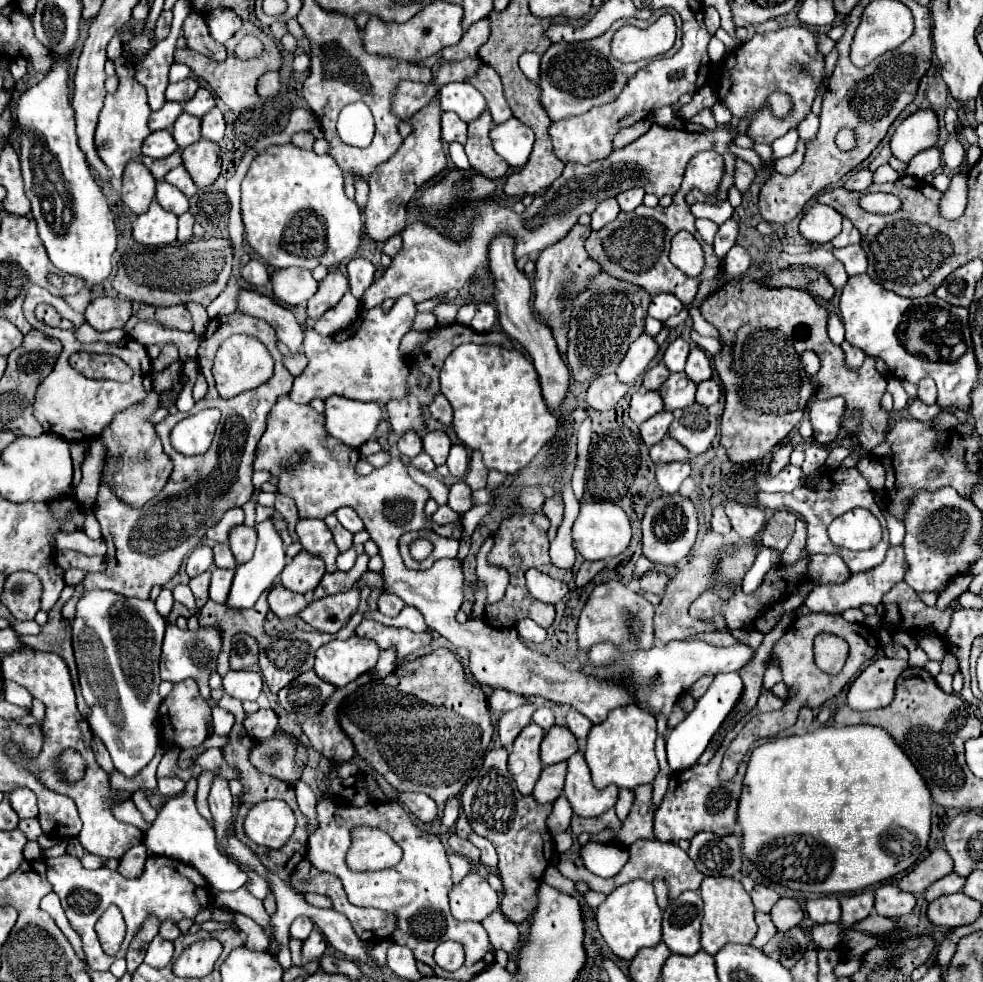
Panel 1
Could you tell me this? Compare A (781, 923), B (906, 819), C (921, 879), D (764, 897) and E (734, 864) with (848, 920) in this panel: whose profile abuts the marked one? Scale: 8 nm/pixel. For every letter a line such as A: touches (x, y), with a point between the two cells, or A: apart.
A: apart
B: touches (854, 892)
C: apart
D: apart
E: apart

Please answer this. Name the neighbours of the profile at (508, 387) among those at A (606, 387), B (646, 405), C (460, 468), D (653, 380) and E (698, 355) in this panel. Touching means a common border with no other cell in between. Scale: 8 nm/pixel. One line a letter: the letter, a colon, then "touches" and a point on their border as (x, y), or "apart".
A: apart
B: apart
C: touches (466, 447)
D: apart
E: apart

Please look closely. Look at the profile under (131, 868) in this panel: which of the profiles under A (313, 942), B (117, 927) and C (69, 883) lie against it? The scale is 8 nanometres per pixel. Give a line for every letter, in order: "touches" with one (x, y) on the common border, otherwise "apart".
A: apart
B: apart
C: touches (134, 877)

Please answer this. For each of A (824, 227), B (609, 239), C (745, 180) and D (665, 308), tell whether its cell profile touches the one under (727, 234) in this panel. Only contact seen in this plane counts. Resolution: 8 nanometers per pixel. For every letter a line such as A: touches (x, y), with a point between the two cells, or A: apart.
A: apart
B: touches (715, 253)
C: apart
D: apart

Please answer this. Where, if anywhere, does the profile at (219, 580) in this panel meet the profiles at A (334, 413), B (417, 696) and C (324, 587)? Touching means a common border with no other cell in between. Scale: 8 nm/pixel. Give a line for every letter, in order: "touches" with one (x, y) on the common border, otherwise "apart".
A: apart
B: apart
C: apart

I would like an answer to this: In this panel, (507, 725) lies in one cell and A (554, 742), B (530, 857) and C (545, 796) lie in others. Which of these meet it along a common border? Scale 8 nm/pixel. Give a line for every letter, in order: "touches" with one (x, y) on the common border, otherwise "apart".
A: apart
B: touches (503, 747)
C: apart

